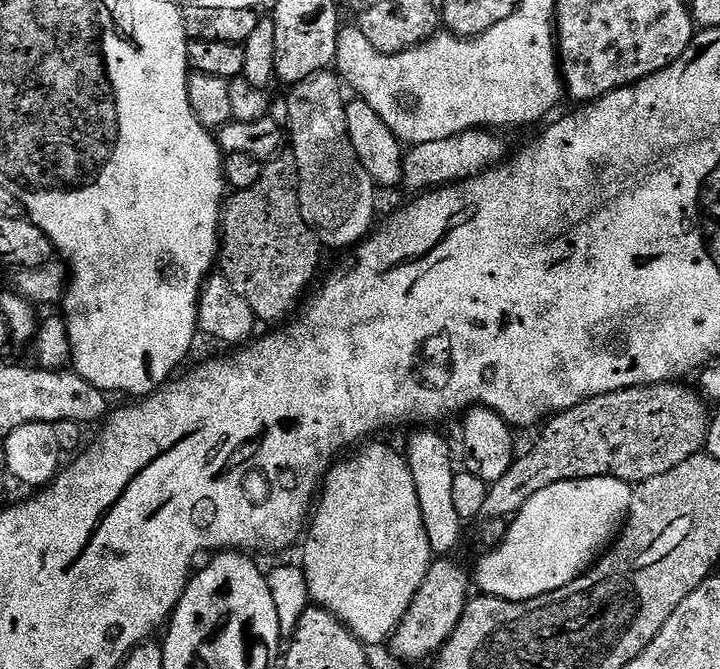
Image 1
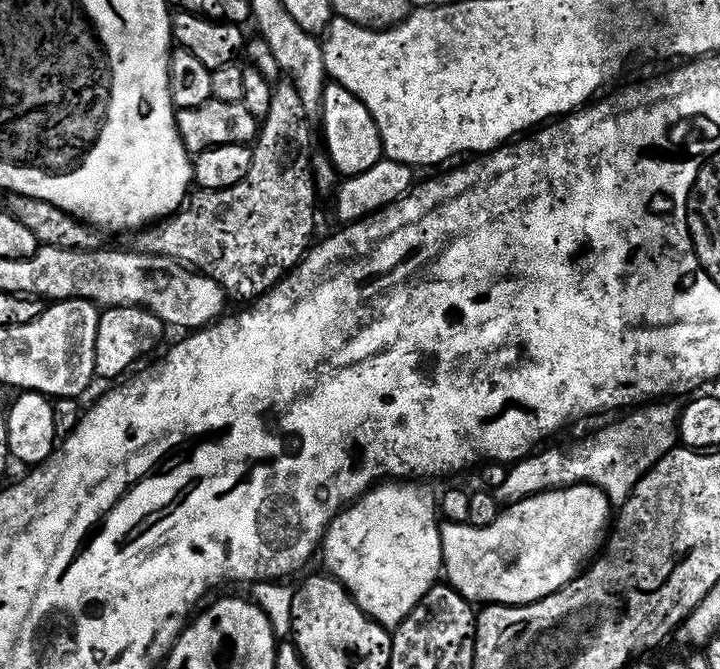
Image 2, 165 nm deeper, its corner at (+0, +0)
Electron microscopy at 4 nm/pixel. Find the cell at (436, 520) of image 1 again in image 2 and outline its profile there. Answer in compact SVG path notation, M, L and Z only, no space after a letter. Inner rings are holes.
M578 484L538 493L513 503L501 511L489 528L473 528L469 523L441 523L443 571L447 583L476 606L505 604L520 608L523 604L550 598L550 594L561 592L570 581L581 575L582 569L593 559L592 552L599 553L605 547L613 520L614 505L608 500L608 495L592 484Z

